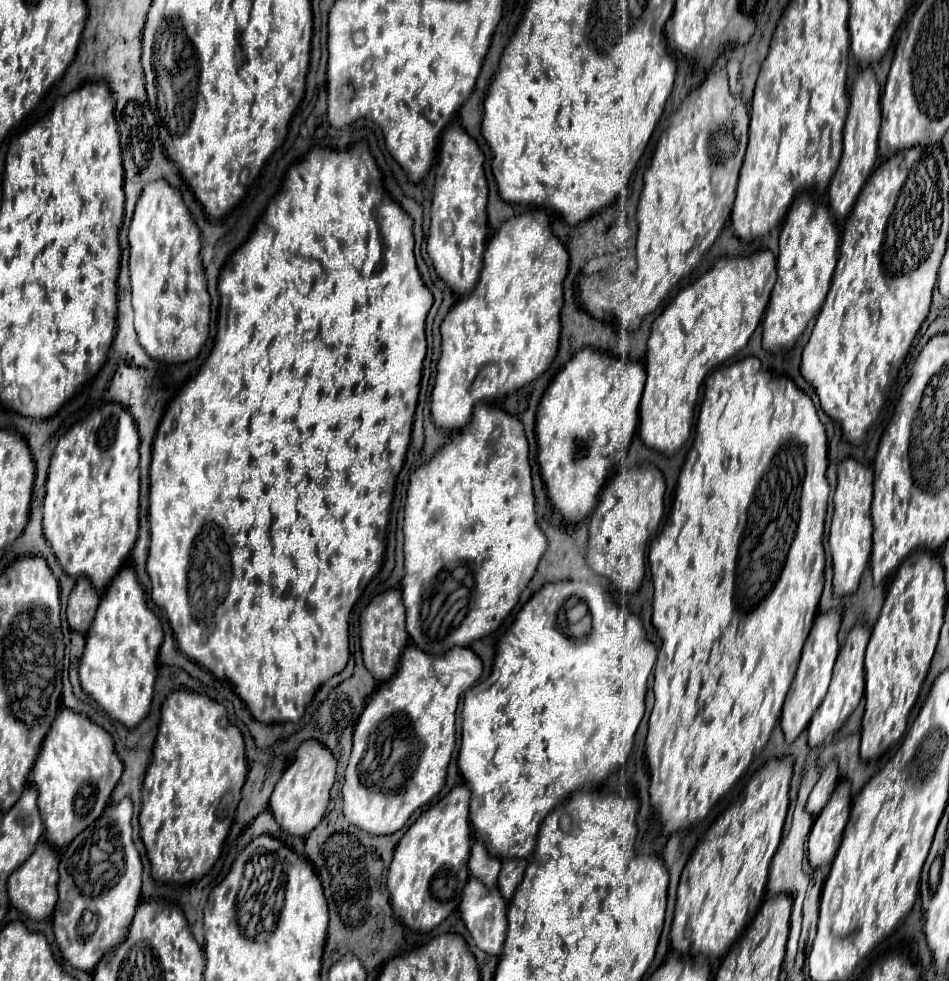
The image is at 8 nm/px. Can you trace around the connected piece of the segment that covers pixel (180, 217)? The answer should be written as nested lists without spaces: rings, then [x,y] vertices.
[[[166,180],[144,186],[130,222],[130,284],[138,340],[150,358],[178,364],[196,358],[208,340],[210,294],[200,258],[200,230],[182,194]]]

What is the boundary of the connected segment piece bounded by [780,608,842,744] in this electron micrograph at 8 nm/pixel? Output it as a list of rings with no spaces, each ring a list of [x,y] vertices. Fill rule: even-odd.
[[[832,608],[828,612],[818,612],[814,626],[810,630],[810,636],[804,644],[802,650],[802,658],[794,676],[794,682],[788,690],[788,696],[784,700],[784,708],[782,708],[782,718],[780,718],[780,726],[784,730],[786,742],[792,744],[798,734],[808,726],[812,714],[816,712],[816,708],[820,706],[822,698],[828,692],[828,684],[830,684],[830,676],[832,676],[832,666],[834,660],[838,656],[840,644],[838,644],[838,628],[840,628],[840,620],[842,620],[842,608]]]

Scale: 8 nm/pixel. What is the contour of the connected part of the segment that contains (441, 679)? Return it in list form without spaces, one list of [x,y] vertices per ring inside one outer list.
[[[416,646],[402,652],[398,672],[376,688],[360,714],[352,738],[352,754],[344,774],[342,786],[342,812],[344,818],[370,836],[388,836],[398,832],[408,818],[432,800],[444,786],[450,756],[456,744],[456,708],[460,694],[472,688],[482,674],[482,662],[470,648],[452,648],[448,654],[432,656]]]

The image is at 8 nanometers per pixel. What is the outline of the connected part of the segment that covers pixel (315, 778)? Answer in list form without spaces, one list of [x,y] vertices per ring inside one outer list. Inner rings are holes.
[[[304,740],[298,746],[292,764],[280,776],[280,780],[276,782],[276,788],[270,796],[268,808],[272,810],[280,828],[294,836],[302,836],[302,838],[308,836],[308,832],[312,832],[312,828],[322,820],[322,816],[326,812],[334,776],[336,776],[336,758],[332,758],[332,754],[328,754],[328,748],[324,744],[320,744],[318,740]]]

